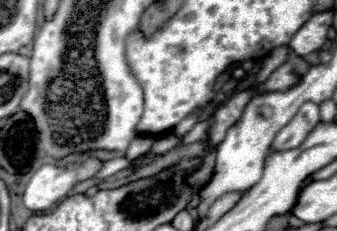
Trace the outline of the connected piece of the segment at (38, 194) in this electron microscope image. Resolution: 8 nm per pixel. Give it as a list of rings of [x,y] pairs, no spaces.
[[[88,159],[82,165],[68,165],[68,167],[56,167],[56,165],[42,165],[34,177],[26,183],[22,201],[28,209],[34,213],[48,211],[56,201],[68,195],[68,191],[78,183],[94,177],[94,173],[100,169],[102,161]]]

